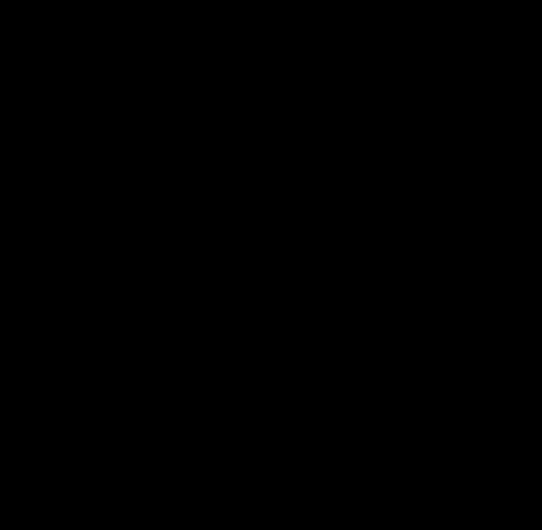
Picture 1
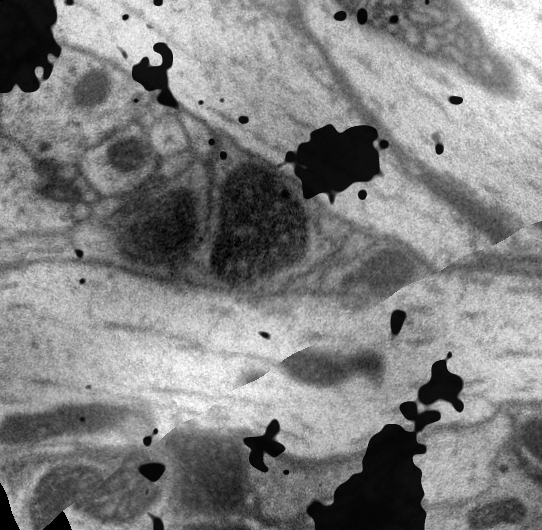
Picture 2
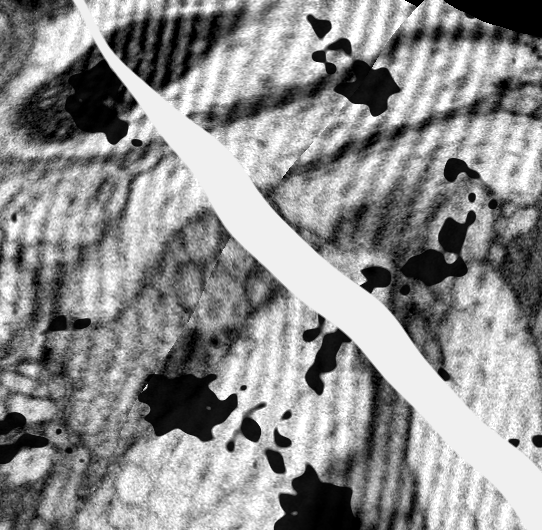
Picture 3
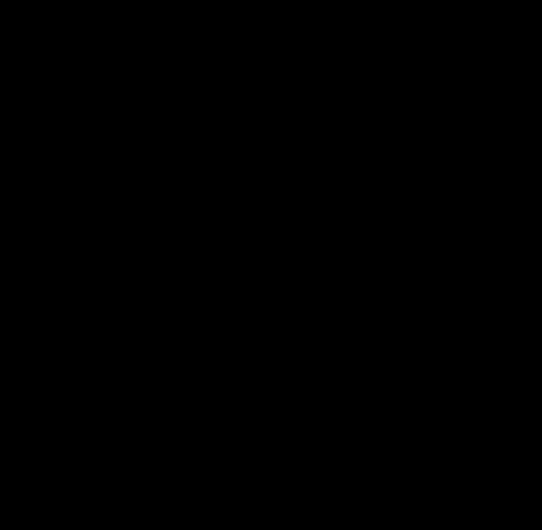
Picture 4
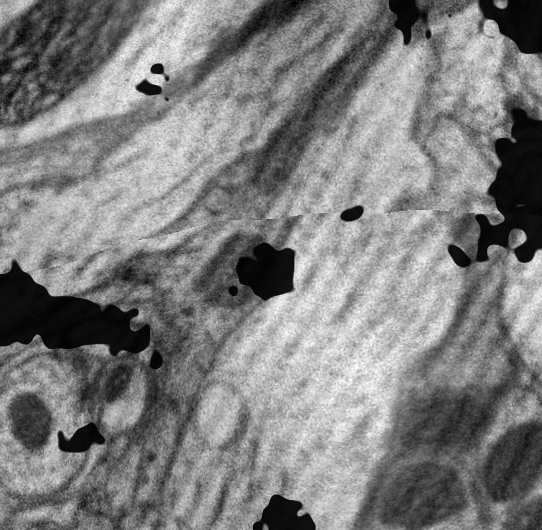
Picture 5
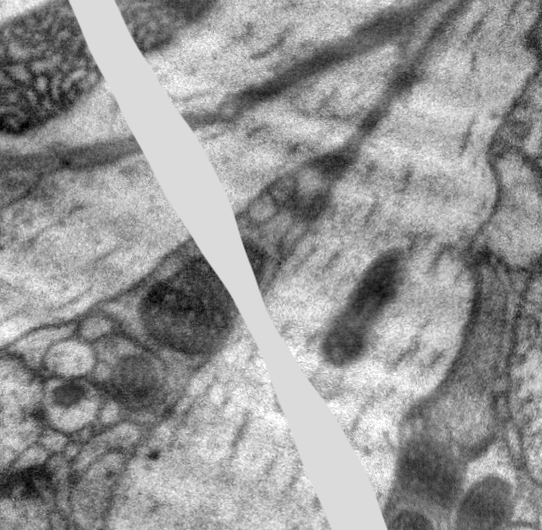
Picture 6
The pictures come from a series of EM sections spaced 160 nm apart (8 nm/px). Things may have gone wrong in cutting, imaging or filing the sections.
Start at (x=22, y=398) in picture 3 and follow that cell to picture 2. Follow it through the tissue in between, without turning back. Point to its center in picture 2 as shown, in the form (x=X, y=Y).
(x=166, y=135)

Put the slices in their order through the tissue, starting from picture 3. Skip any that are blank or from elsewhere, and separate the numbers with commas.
3, 5, 6, 2

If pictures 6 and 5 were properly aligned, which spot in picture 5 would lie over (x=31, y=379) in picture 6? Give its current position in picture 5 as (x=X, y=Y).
(x=72, y=376)

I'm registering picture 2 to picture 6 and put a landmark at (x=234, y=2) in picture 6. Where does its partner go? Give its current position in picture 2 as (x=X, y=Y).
(x=536, y=131)

